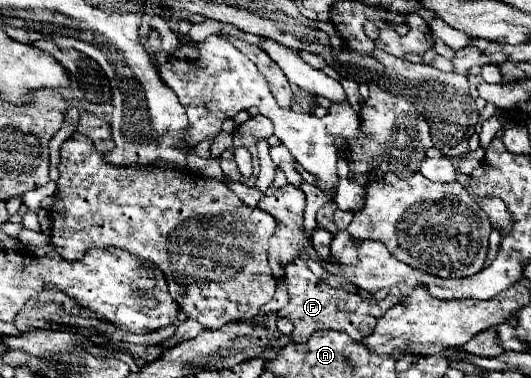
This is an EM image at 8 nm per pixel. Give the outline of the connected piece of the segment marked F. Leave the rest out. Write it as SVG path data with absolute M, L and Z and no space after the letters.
M294 260L292 264L288 264L284 274L284 284L288 288L290 304L282 308L278 316L286 316L294 324L294 330L292 330L294 342L308 340L310 334L314 334L316 330L346 332L350 338L360 342L364 336L372 332L372 326L378 320L376 314L384 314L388 308L392 308L394 304L402 300L400 294L390 294L384 300L368 300L358 294L350 294L346 290L336 290L328 286L324 280L316 278L304 260Z

